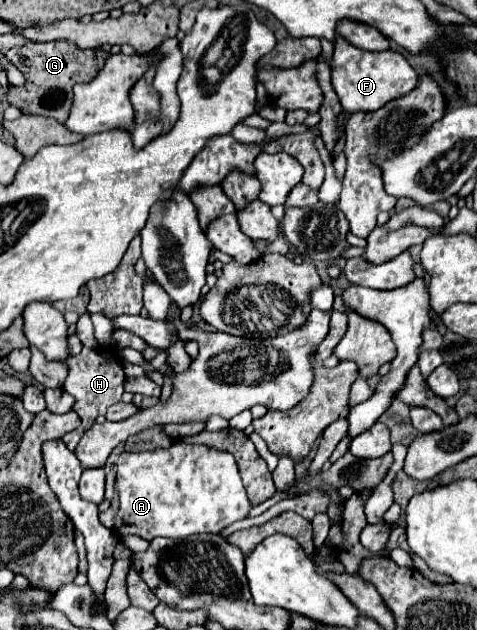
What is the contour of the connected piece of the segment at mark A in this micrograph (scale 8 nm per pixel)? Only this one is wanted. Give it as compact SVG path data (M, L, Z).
M174 439L168 449L120 453L114 483L120 509L114 519L114 531L118 535L138 535L150 541L154 537L220 533L230 523L246 519L250 501L234 465L236 459L232 453L192 445L182 439Z

